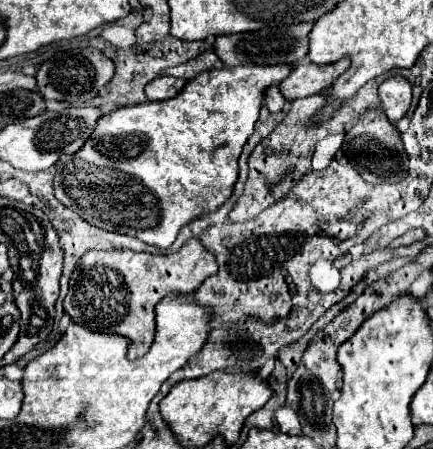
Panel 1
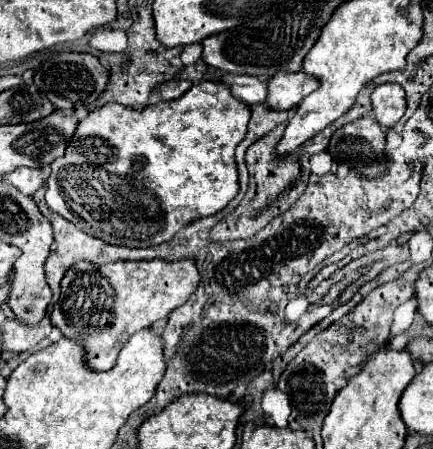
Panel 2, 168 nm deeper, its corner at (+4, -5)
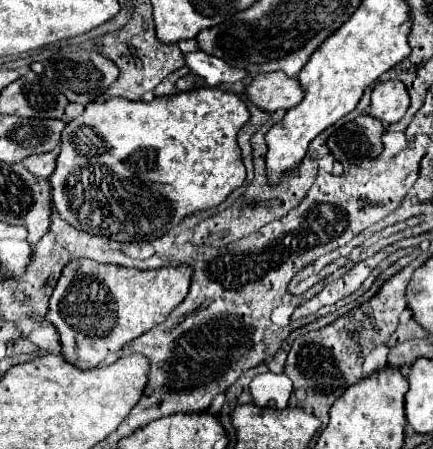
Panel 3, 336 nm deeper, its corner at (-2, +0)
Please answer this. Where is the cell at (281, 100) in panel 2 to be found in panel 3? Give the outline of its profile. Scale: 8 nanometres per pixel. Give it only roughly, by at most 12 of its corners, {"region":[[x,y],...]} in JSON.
{"region":[[282,72],[254,76],[248,98],[266,112],[290,110],[302,84]]}

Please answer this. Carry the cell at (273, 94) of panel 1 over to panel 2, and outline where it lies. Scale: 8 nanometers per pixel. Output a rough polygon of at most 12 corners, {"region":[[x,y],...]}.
{"region":[[212,75],[246,105],[266,103],[266,83],[252,75]]}

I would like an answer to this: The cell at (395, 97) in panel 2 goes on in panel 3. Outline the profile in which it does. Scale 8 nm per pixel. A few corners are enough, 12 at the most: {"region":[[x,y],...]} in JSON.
{"region":[[402,82],[374,86],[370,114],[402,120],[410,96]]}

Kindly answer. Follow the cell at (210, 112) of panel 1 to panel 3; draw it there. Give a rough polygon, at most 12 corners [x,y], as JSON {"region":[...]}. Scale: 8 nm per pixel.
{"region":[[208,86],[88,104],[62,220],[156,240],[244,184],[250,112]]}

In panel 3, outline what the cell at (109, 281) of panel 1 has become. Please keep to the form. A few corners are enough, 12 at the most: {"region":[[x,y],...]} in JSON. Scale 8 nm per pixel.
{"region":[[68,262],[46,316],[100,366],[162,324],[192,266]]}

